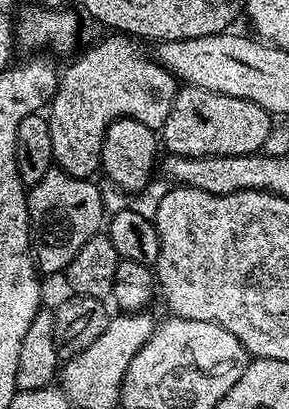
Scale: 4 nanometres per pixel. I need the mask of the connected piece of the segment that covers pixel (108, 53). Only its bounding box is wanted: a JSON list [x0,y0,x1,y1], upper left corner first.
[46,35,178,178]

